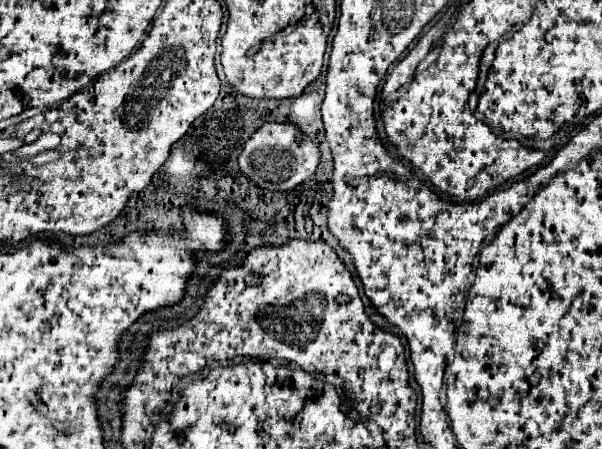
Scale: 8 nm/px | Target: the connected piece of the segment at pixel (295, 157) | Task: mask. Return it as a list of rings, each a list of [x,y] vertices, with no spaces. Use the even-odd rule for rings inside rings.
[[[274,122],[258,128],[246,140],[244,150],[238,158],[244,176],[248,176],[256,186],[272,192],[286,192],[302,184],[316,172],[318,162],[320,162],[320,152],[308,136],[304,136],[294,124],[274,124]]]

